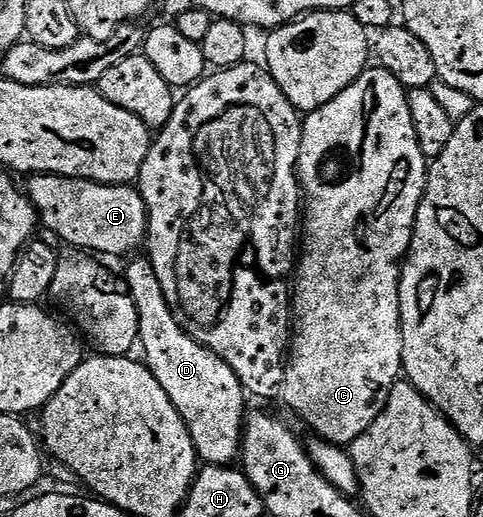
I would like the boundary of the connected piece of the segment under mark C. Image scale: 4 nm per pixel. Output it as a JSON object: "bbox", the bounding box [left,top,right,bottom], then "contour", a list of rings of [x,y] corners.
{"bbox":[285,68,427,447],"contour":[[[366,68],[339,96],[331,99],[326,106],[320,106],[304,119],[301,127],[301,155],[297,157],[299,186],[303,191],[303,245],[299,250],[299,261],[295,266],[295,281],[291,286],[291,310],[295,315],[295,333],[291,338],[291,349],[287,354],[285,385],[301,401],[297,414],[313,429],[318,438],[336,442],[348,447],[356,438],[363,436],[367,428],[379,416],[393,387],[403,374],[401,365],[401,267],[409,252],[413,239],[413,225],[417,219],[417,209],[425,194],[427,159],[419,148],[415,128],[411,124],[411,108],[405,87],[391,76],[391,72],[380,68]]]}

